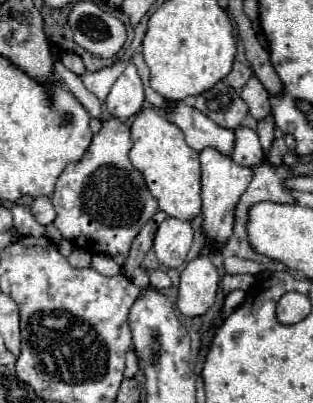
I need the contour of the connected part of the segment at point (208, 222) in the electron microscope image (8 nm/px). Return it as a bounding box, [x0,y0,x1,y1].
[200,147,252,249]

